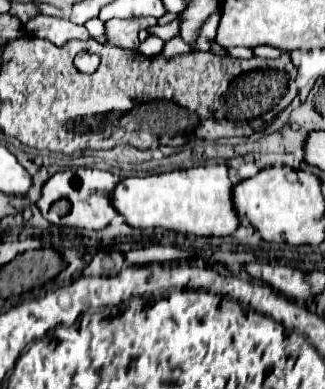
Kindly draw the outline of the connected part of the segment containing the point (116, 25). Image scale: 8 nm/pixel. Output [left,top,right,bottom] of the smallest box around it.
[105,18,153,50]

